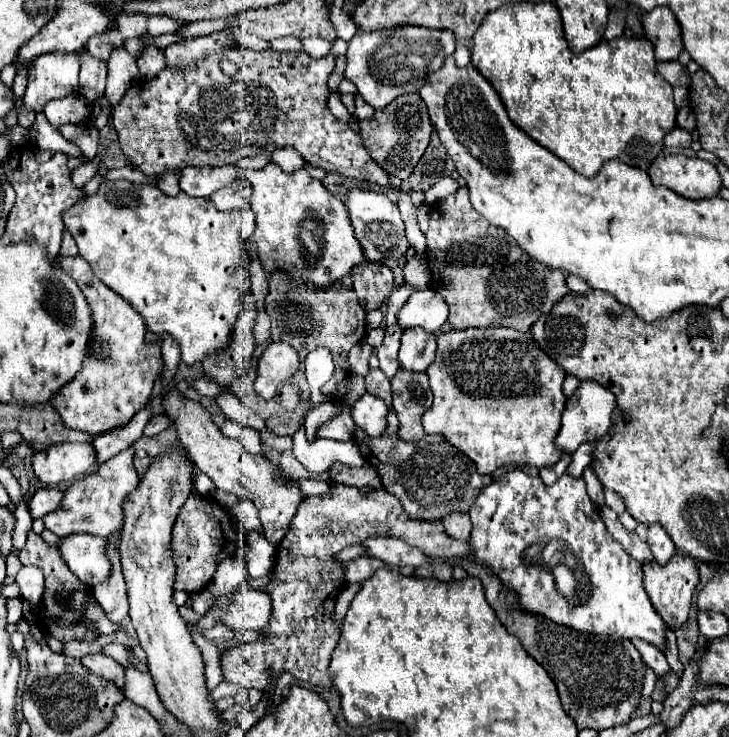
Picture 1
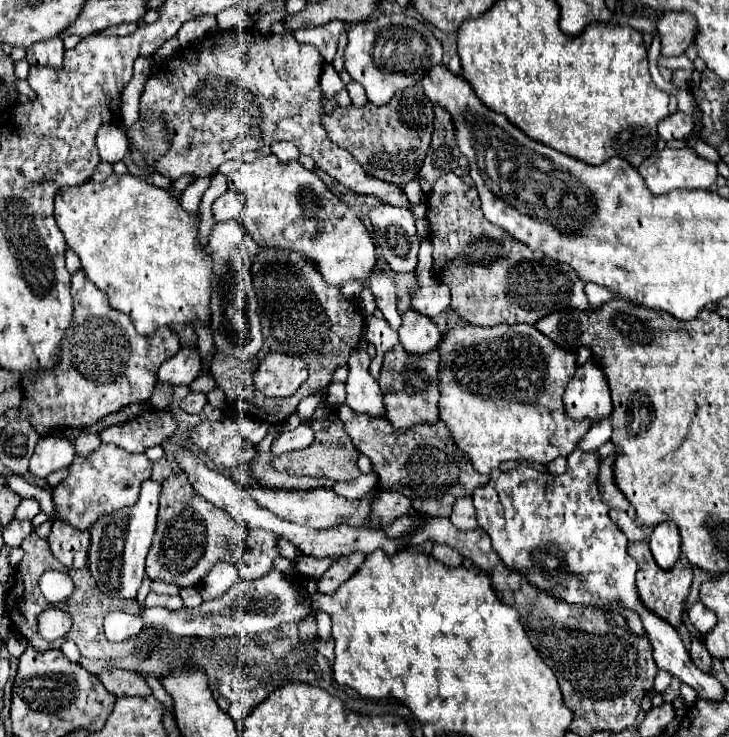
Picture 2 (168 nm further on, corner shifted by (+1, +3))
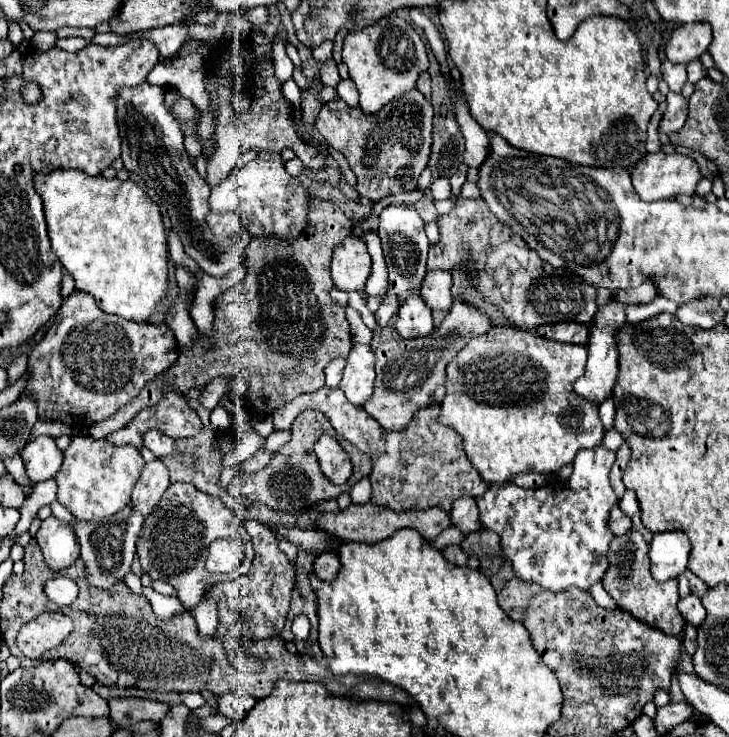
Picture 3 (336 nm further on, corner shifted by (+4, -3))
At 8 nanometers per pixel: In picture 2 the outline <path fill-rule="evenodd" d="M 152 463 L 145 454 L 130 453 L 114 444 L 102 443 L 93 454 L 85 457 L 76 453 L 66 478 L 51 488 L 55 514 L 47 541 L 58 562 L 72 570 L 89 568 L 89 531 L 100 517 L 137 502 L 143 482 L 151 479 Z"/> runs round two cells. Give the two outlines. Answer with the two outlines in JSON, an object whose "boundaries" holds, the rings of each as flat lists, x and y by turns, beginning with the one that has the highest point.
{"boundaries":[[[102,443,93,454,85,457,76,453,66,478,51,488,55,508,52,520,66,522,78,530,91,531,100,517,137,502,143,482,151,479,152,463,145,454,130,453,114,444]],[[52,520,52,529,47,536,52,554,58,562,64,564,66,568,72,570,82,570,89,568,88,550,91,545,91,534,89,531,78,530,74,526,69,526,66,522]]]}

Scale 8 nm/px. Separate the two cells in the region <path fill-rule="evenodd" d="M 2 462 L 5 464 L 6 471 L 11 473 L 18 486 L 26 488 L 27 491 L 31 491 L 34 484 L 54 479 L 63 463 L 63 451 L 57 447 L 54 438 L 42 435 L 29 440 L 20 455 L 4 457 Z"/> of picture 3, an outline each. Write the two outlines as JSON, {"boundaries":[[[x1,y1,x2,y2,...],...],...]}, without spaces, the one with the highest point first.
{"boundaries":[[[43,435,29,440,20,457,34,484,54,479,63,463,63,451,57,447,54,438]],[[20,455,4,457,2,462,5,464,6,471,11,473,11,476,13,476,13,479,15,479,18,486,26,488,27,491,31,491,33,489,34,482,27,476,24,468,24,462]]]}

